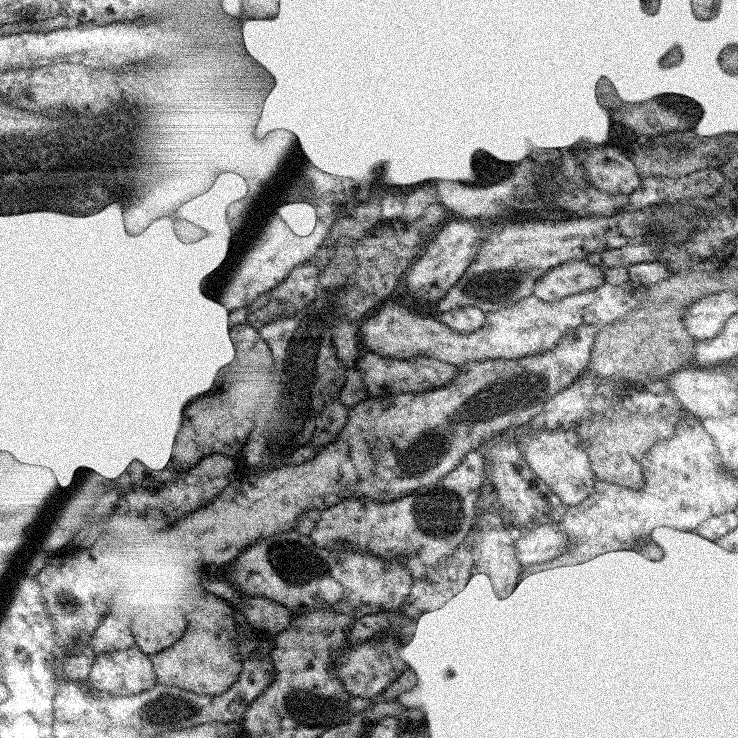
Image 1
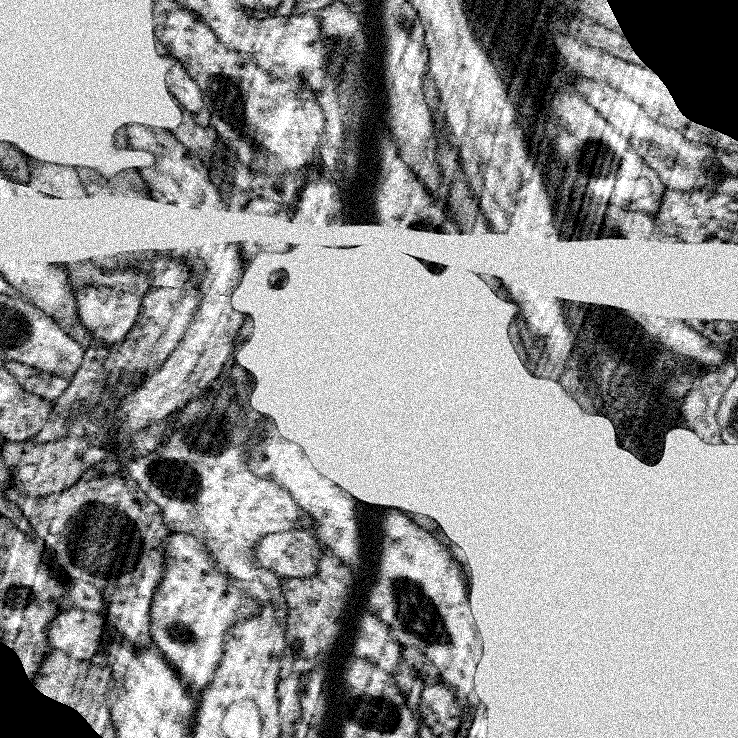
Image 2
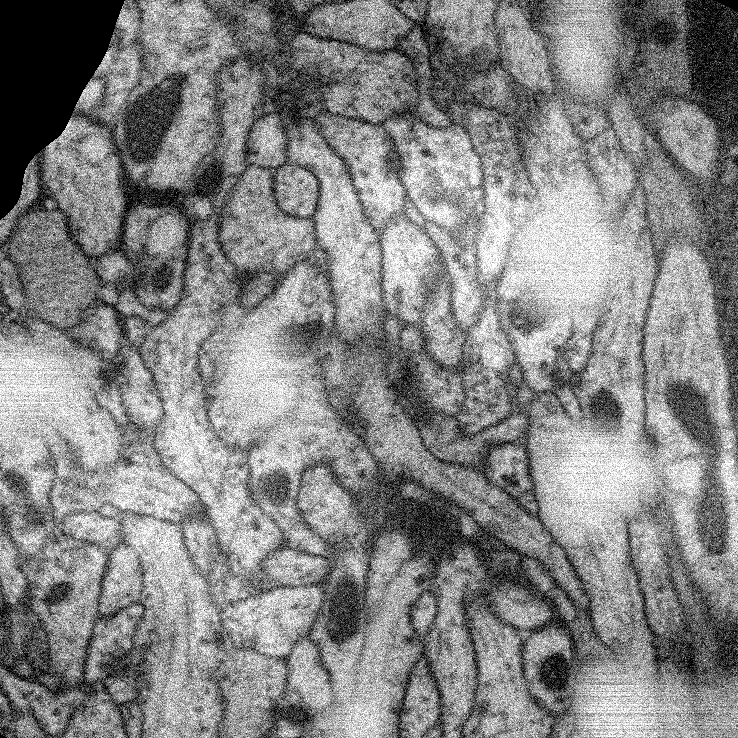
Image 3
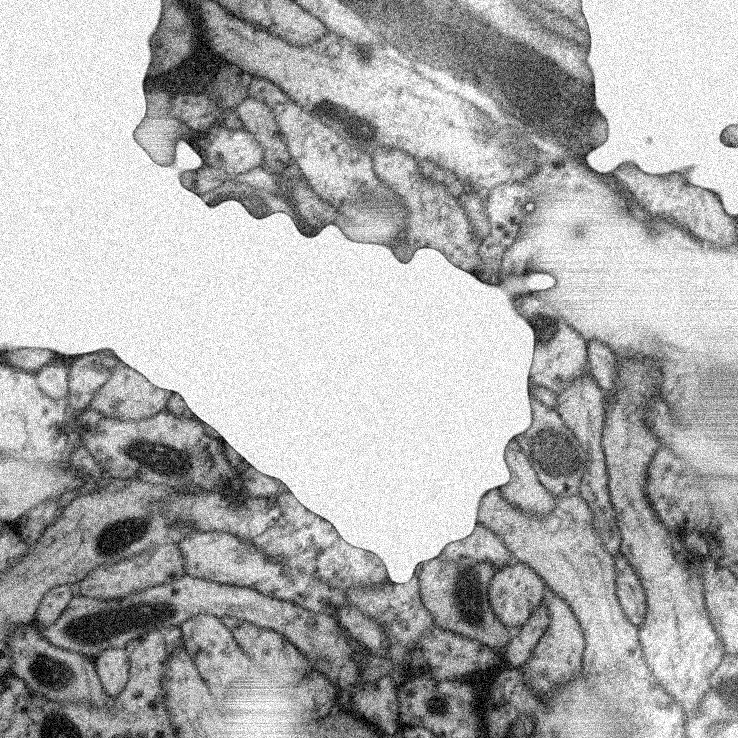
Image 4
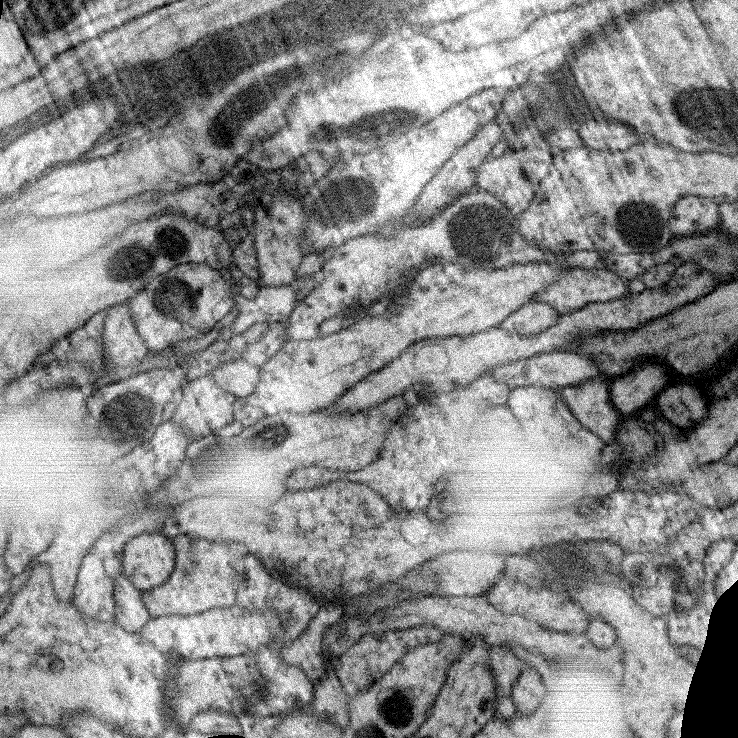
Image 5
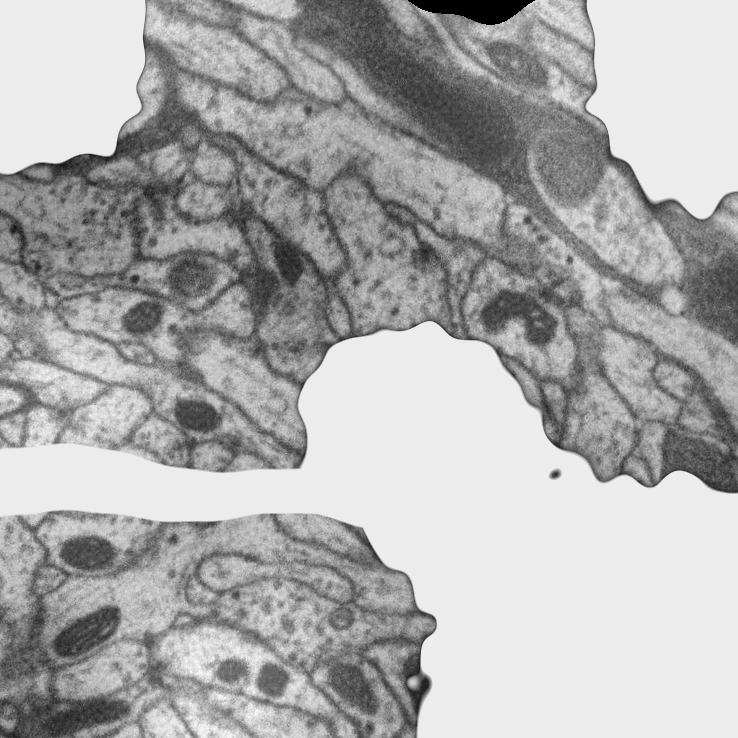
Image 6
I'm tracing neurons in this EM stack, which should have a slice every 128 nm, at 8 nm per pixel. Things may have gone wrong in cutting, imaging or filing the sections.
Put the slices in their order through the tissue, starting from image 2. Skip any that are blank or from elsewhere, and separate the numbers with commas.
2, 1, 3, 5, 4, 6

